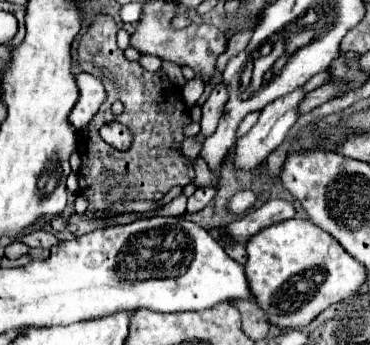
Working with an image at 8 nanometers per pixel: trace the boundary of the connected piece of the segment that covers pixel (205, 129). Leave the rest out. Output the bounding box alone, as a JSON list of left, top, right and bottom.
[200,85,228,137]

